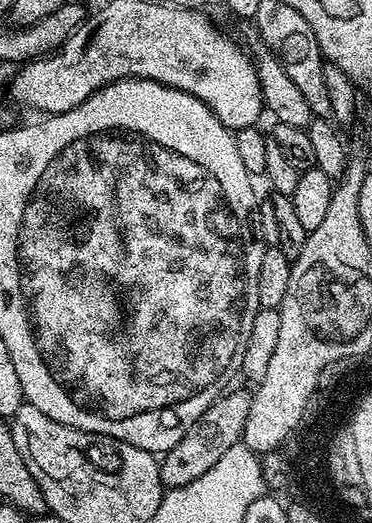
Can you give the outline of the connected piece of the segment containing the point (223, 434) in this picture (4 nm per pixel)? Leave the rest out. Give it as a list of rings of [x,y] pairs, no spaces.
[[[228,390],[219,398],[214,399],[209,405],[209,409],[205,409],[205,413],[201,413],[201,417],[197,417],[197,421],[193,421],[193,425],[189,425],[189,429],[181,437],[181,441],[177,441],[177,445],[173,445],[173,449],[169,449],[162,456],[159,464],[159,476],[164,488],[180,487],[189,485],[189,481],[197,481],[197,477],[209,473],[209,469],[213,469],[213,465],[217,465],[217,461],[221,461],[221,457],[226,451],[233,449],[233,445],[241,442],[245,420],[249,417],[251,408],[252,392],[235,390]]]

